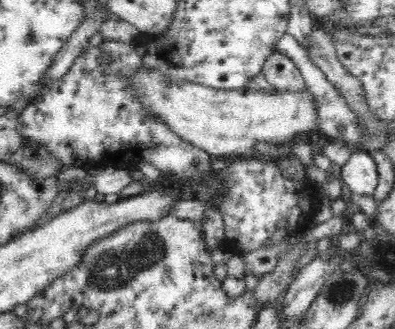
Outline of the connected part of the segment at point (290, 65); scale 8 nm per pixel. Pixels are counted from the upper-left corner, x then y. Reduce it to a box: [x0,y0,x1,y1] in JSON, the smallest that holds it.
[262,52,306,93]

